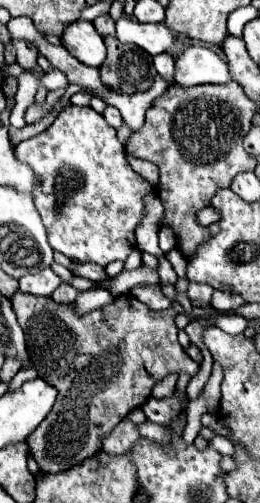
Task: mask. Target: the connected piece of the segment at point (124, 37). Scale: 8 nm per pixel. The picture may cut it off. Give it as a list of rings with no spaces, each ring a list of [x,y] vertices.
[[[121,16],[117,20],[117,40],[123,44],[135,44],[157,56],[161,52],[169,52],[175,42],[171,30],[163,24],[141,24],[129,16]]]

